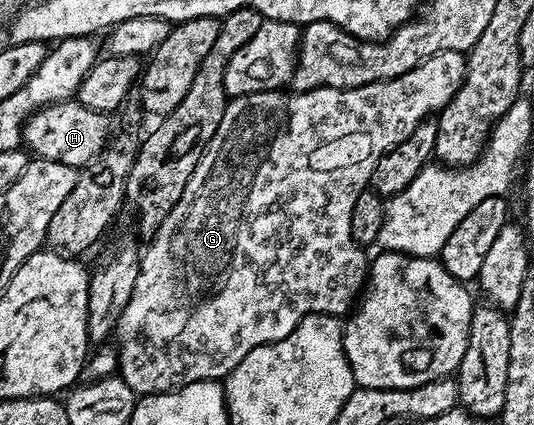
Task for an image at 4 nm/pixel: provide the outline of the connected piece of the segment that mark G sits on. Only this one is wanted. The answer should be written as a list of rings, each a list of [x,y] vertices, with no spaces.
[[[446,50],[445,52],[434,54],[430,58],[426,58],[426,62],[414,66],[414,70],[410,70],[398,78],[370,82],[366,86],[358,86],[357,88],[312,88],[309,92],[277,90],[274,92],[259,92],[258,94],[250,94],[249,96],[231,97],[226,106],[226,110],[222,114],[222,122],[218,126],[214,138],[210,138],[208,149],[202,154],[198,166],[194,166],[194,174],[190,174],[190,182],[186,182],[186,190],[182,190],[182,198],[178,198],[178,202],[166,213],[164,220],[157,226],[156,231],[151,233],[149,240],[152,241],[149,242],[148,248],[146,244],[140,257],[138,282],[134,286],[134,294],[130,294],[130,302],[126,302],[126,310],[122,310],[122,318],[118,318],[118,326],[114,333],[114,344],[118,349],[118,375],[121,380],[126,382],[126,386],[130,386],[130,390],[140,396],[153,396],[156,392],[174,392],[176,389],[186,386],[190,382],[202,382],[203,380],[223,381],[232,373],[234,366],[238,366],[238,362],[242,362],[242,358],[246,358],[246,354],[250,354],[250,350],[254,350],[263,344],[273,344],[276,340],[286,338],[286,334],[290,334],[290,330],[294,330],[294,326],[298,326],[298,322],[302,318],[306,318],[310,314],[326,314],[327,316],[343,317],[345,313],[353,307],[357,297],[361,295],[362,289],[366,284],[366,277],[370,271],[369,257],[364,257],[365,249],[361,247],[361,245],[356,244],[350,234],[350,213],[354,210],[354,201],[358,199],[358,194],[362,194],[369,187],[372,175],[374,174],[374,166],[378,166],[380,159],[382,159],[391,148],[398,146],[406,138],[410,138],[410,134],[414,134],[417,126],[424,120],[429,119],[433,114],[440,113],[440,111],[452,101],[454,94],[458,94],[458,90],[464,81],[465,65],[465,53]]]

